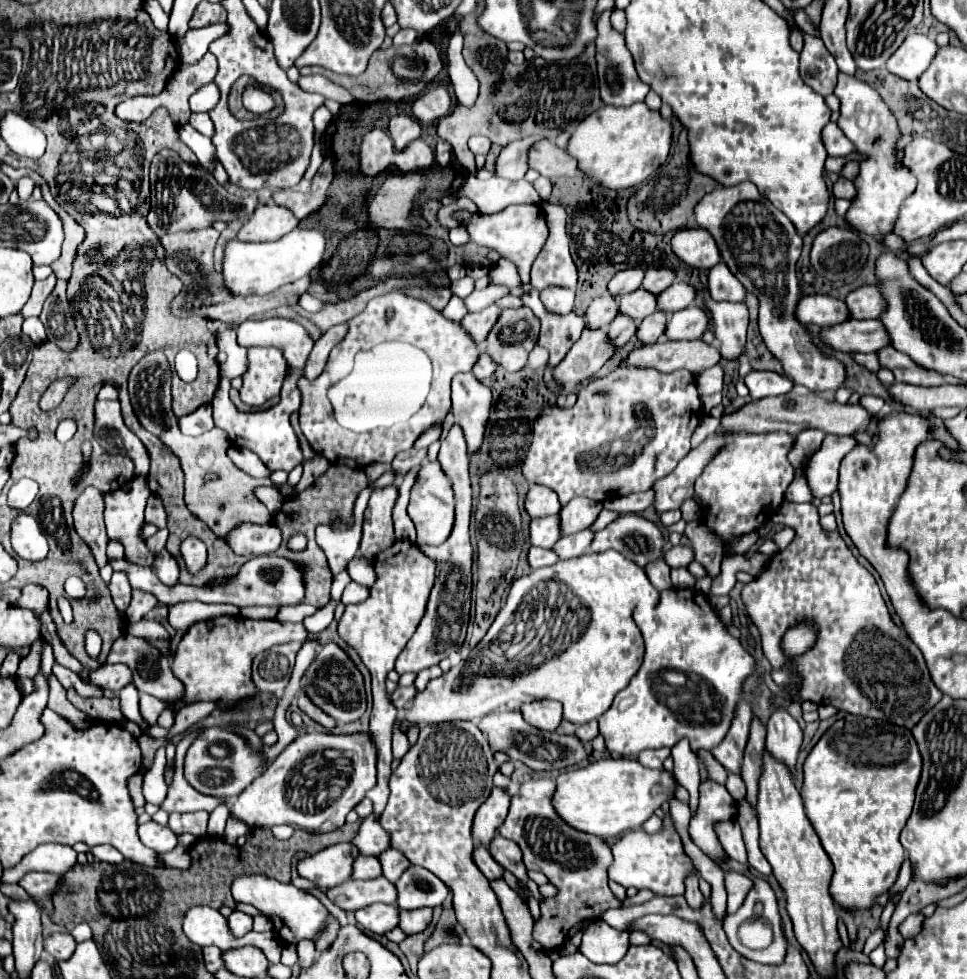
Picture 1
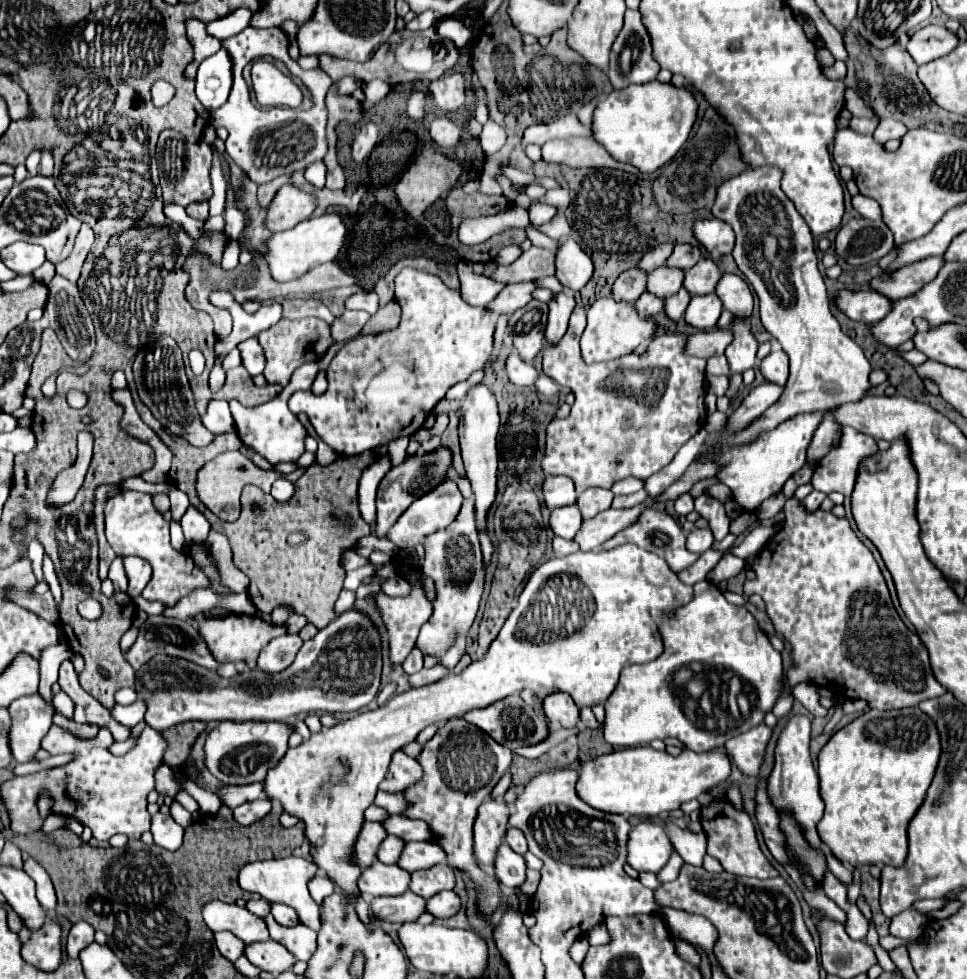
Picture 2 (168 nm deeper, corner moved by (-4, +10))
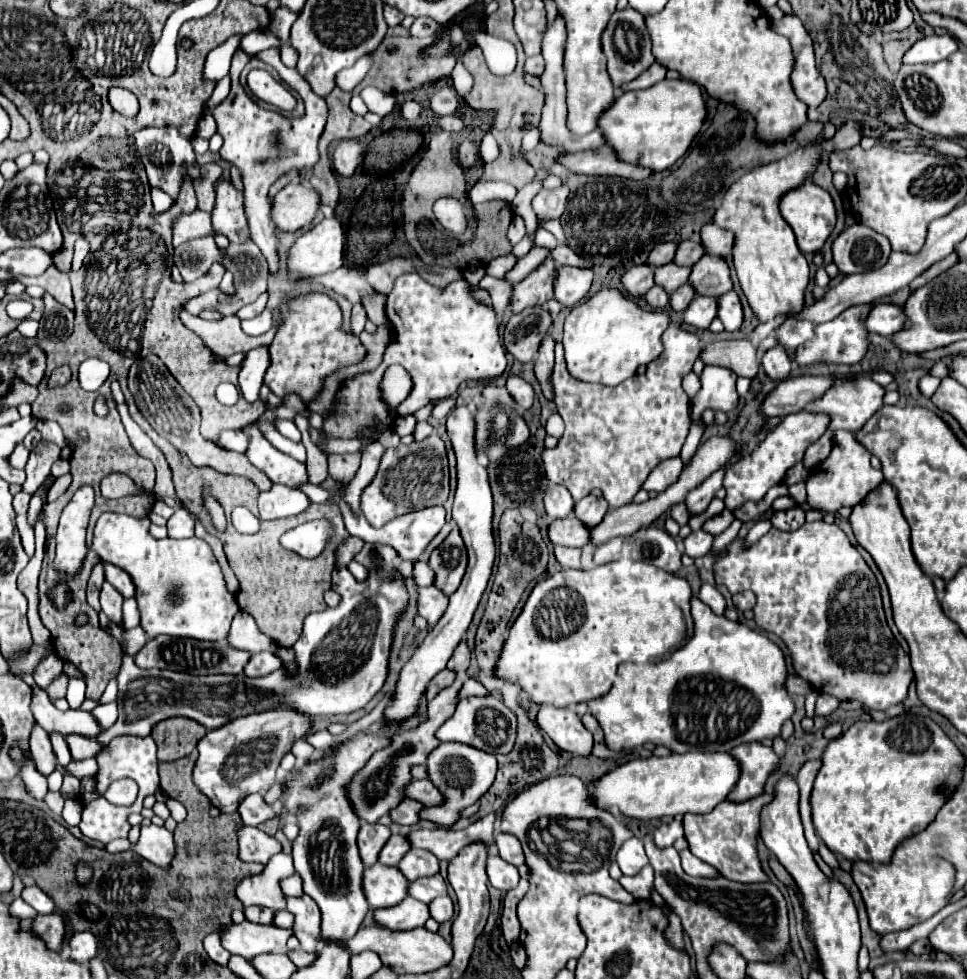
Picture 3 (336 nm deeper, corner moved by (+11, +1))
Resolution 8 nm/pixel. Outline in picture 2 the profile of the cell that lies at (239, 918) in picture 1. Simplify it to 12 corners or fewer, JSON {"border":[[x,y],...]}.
{"border":[[266,899],[248,901],[246,909],[256,917],[266,917],[270,905]]}

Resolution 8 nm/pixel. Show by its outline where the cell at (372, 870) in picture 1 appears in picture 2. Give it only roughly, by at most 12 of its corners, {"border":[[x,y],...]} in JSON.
{"border":[[388,835],[376,853],[382,863],[396,863],[404,841]]}

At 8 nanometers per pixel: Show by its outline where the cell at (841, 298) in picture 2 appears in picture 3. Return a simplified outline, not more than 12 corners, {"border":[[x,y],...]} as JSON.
{"border":[[875,304],[865,328],[883,336],[903,330],[903,306]]}

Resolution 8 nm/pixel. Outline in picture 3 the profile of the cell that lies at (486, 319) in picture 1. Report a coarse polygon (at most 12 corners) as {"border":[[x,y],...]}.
{"border":[[549,256],[515,284],[511,310],[543,306],[555,296],[559,264]]}

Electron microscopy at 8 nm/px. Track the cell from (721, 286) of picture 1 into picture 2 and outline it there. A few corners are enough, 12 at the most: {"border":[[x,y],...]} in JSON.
{"border":[[724,273],[716,295],[730,313],[750,317],[752,291],[742,277]]}

